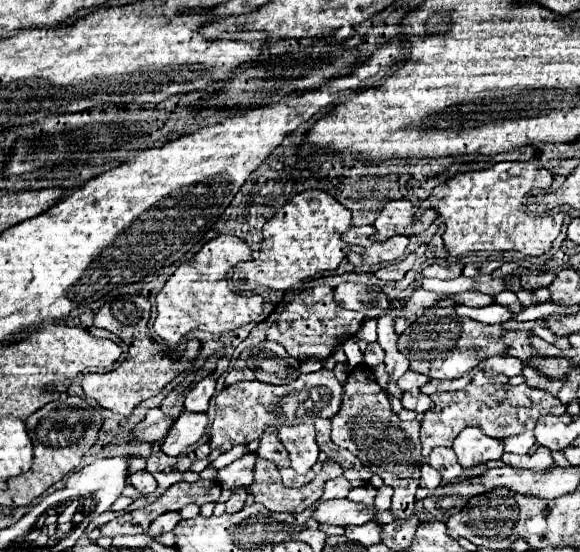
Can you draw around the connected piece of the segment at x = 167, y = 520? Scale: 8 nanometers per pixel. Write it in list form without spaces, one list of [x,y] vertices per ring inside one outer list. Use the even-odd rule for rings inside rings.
[[[170,511],[170,513],[164,513],[160,515],[156,521],[152,521],[150,529],[148,529],[148,535],[160,535],[160,533],[166,533],[166,531],[172,531],[180,521],[180,513],[178,511]]]

